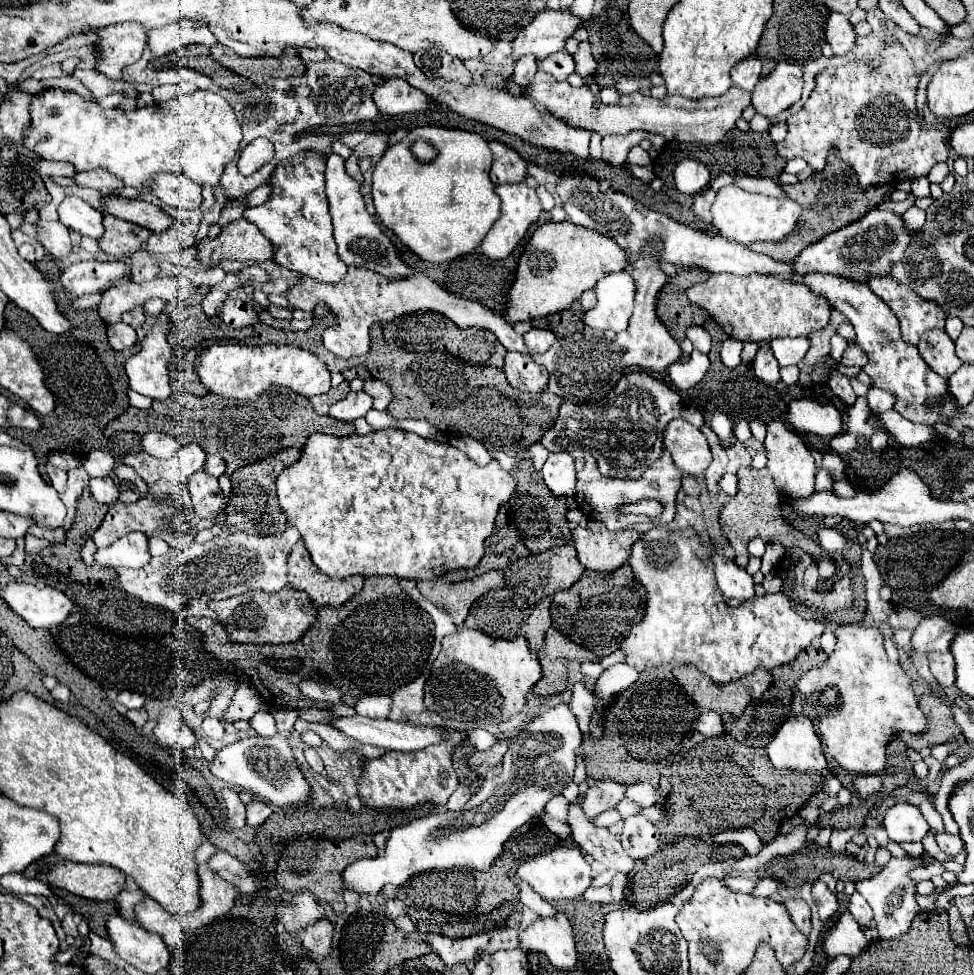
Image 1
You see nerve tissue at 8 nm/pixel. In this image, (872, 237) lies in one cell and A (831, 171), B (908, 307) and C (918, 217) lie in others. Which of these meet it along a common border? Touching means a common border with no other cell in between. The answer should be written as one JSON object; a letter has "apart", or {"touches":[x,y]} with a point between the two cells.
{"A":{"touches":[836,230]},"B":{"touches":[876,276]},"C":{"touches":[904,227]}}

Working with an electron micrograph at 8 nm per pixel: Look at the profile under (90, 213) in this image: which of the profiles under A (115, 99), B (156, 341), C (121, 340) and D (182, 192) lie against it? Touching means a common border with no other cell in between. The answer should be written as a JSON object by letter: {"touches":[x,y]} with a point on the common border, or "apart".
{"A":"apart","B":"apart","C":"apart","D":"apart"}

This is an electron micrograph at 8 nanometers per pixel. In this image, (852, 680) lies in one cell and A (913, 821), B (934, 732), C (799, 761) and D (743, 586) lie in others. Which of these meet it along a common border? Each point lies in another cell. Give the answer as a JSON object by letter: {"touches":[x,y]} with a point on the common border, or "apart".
{"A":"apart","B":{"touches":[925,718]},"C":{"touches":[822,745]},"D":"apart"}

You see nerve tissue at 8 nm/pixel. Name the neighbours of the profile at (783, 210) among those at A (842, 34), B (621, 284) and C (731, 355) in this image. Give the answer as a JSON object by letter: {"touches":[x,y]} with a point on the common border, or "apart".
{"A":"apart","B":"apart","C":"apart"}

